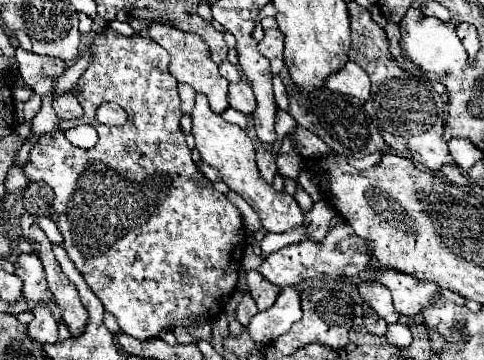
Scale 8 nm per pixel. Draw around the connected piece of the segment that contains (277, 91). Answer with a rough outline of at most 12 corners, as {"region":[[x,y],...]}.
{"region":[[279,75],[272,85],[278,109],[288,111],[288,93]]}

